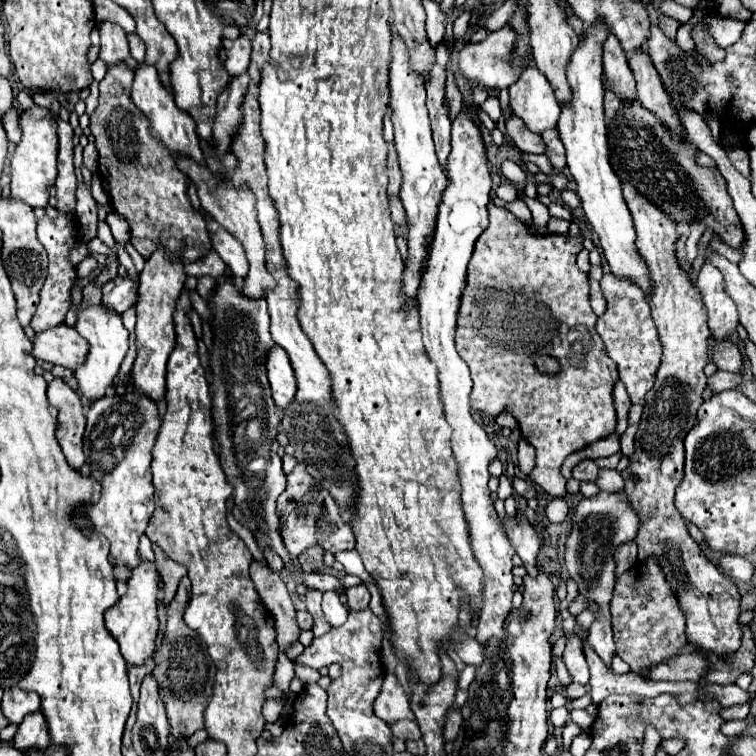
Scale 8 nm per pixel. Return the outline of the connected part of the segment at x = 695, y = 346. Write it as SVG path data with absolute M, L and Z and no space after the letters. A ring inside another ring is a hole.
M624 185L624 199L634 215L638 253L650 273L652 289L648 301L664 345L656 383L646 393L634 453L630 455L630 465L622 471L626 479L626 497L640 517L638 535L634 537L638 545L638 563L648 557L658 559L672 593L686 615L688 641L722 657L734 653L742 639L742 625L738 621L738 585L730 577L724 577L724 573L702 553L700 545L688 535L686 519L674 507L674 491L684 477L684 437L696 421L696 409L702 405L702 391L706 387L704 367L708 363L710 337L706 311L702 309L702 301L688 273L678 267L674 255L674 241L678 239L676 223L638 195L632 185Z

